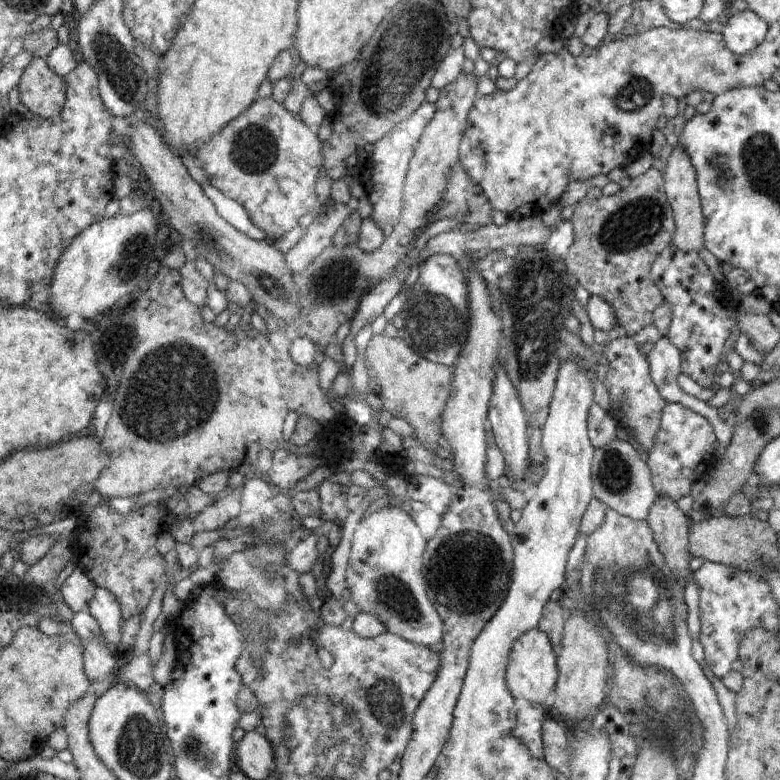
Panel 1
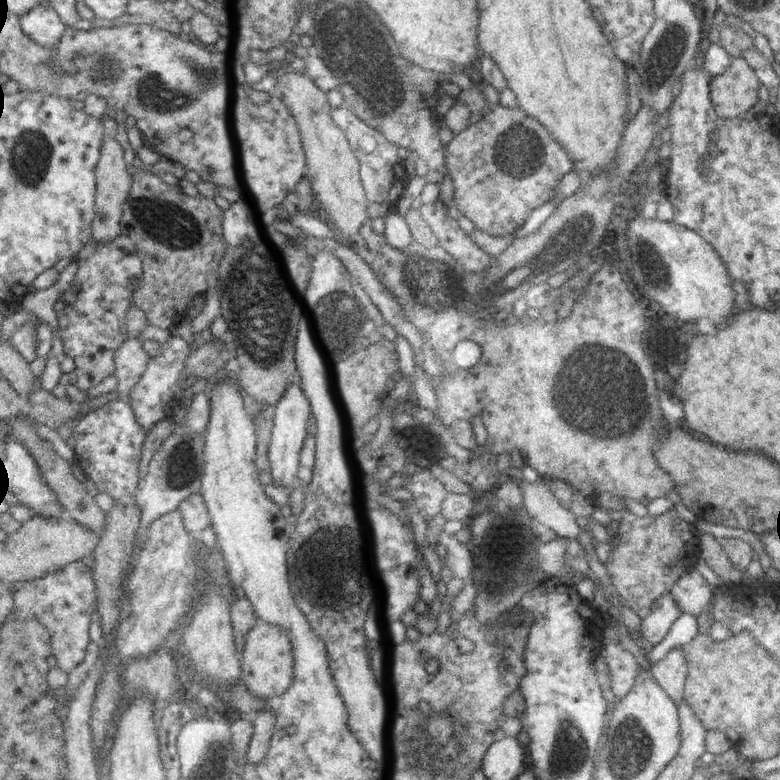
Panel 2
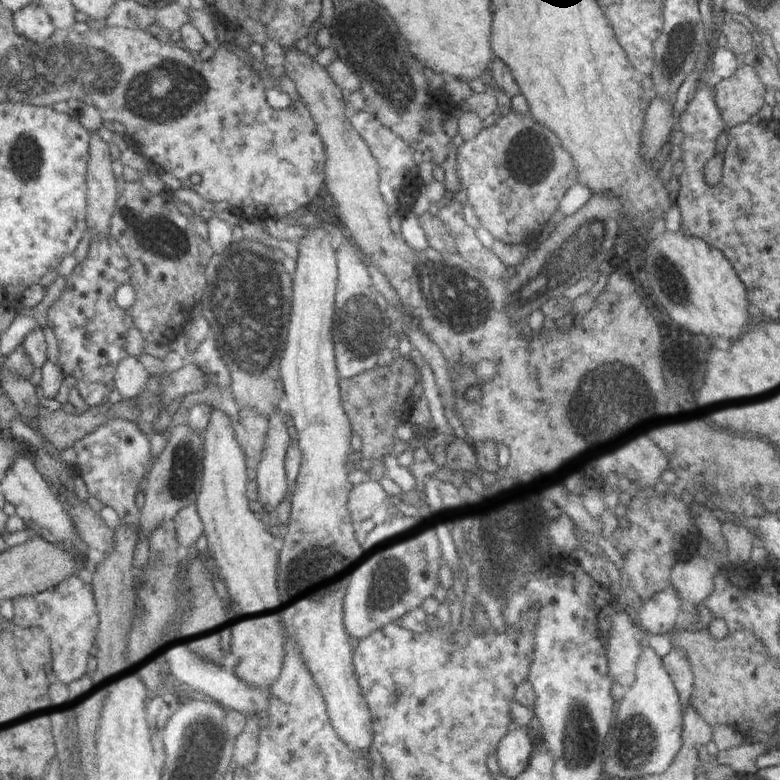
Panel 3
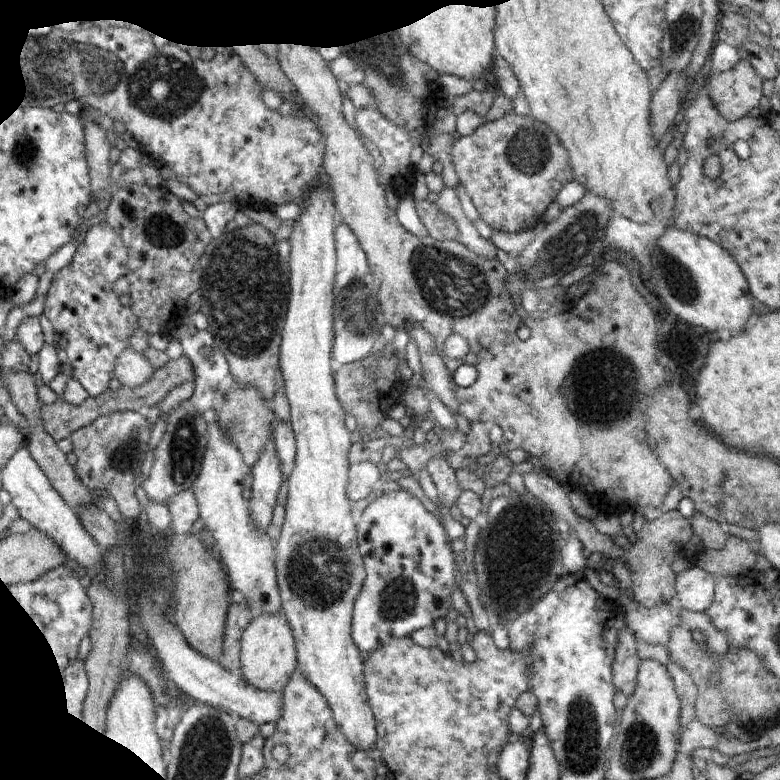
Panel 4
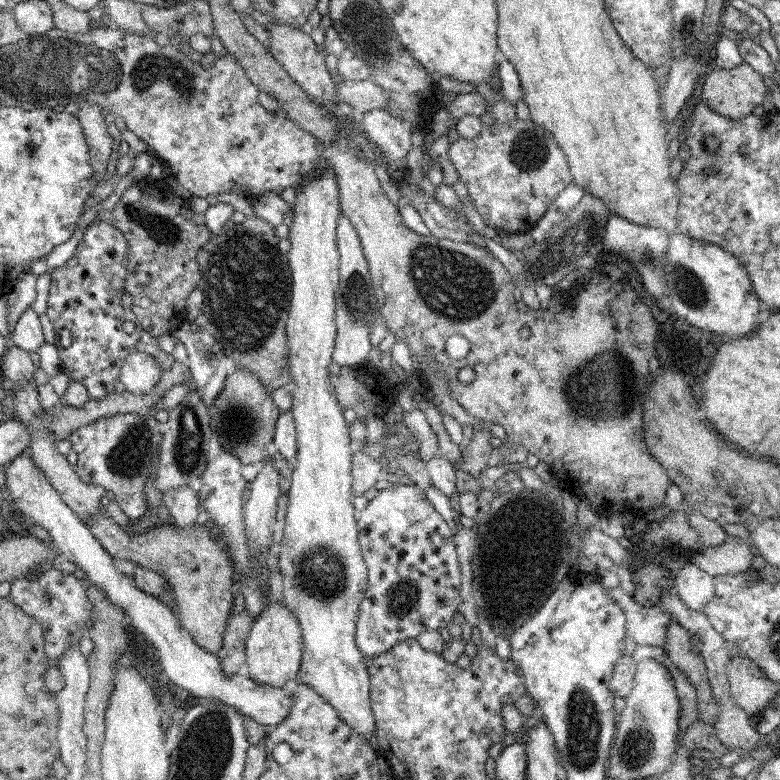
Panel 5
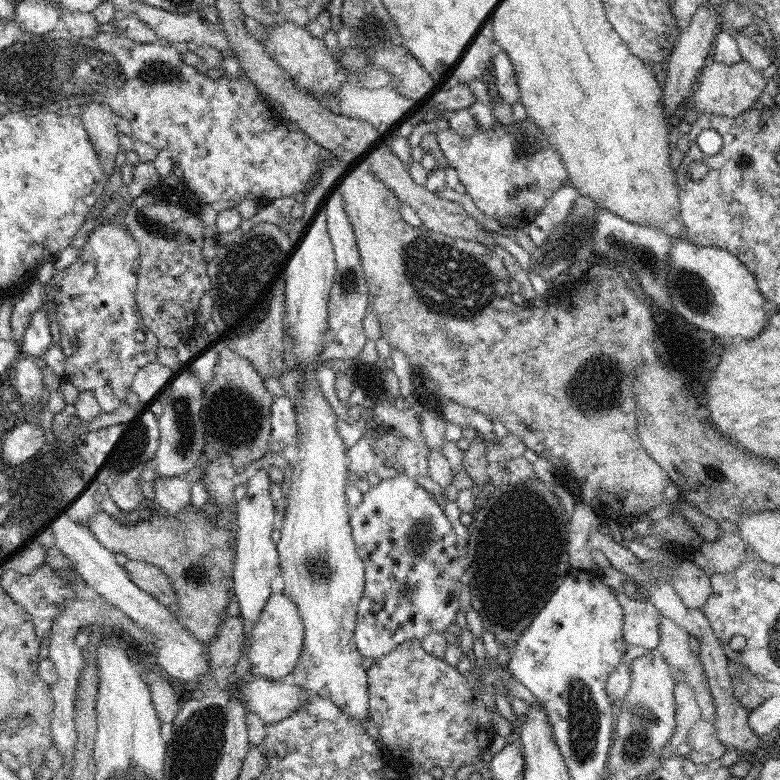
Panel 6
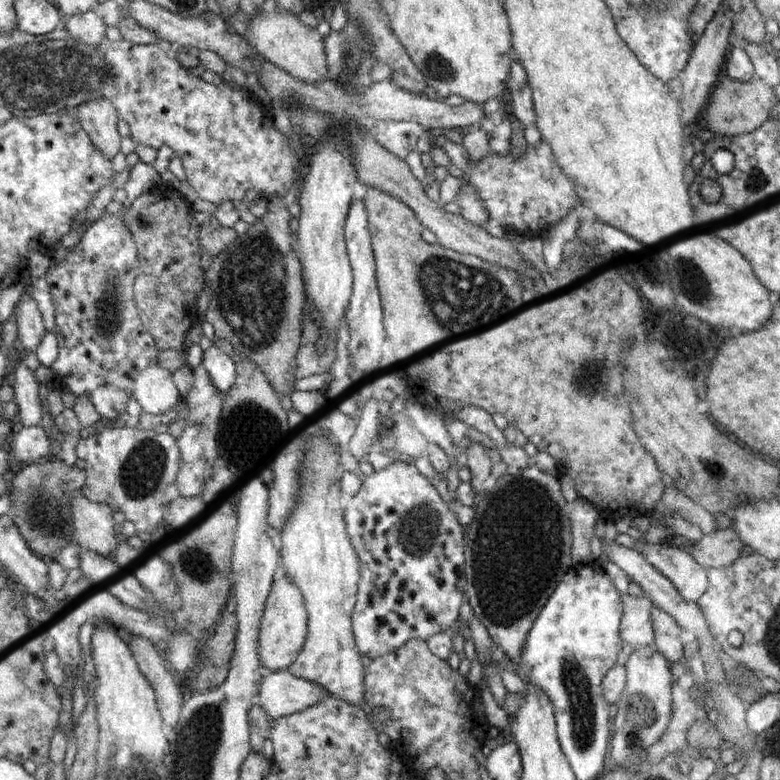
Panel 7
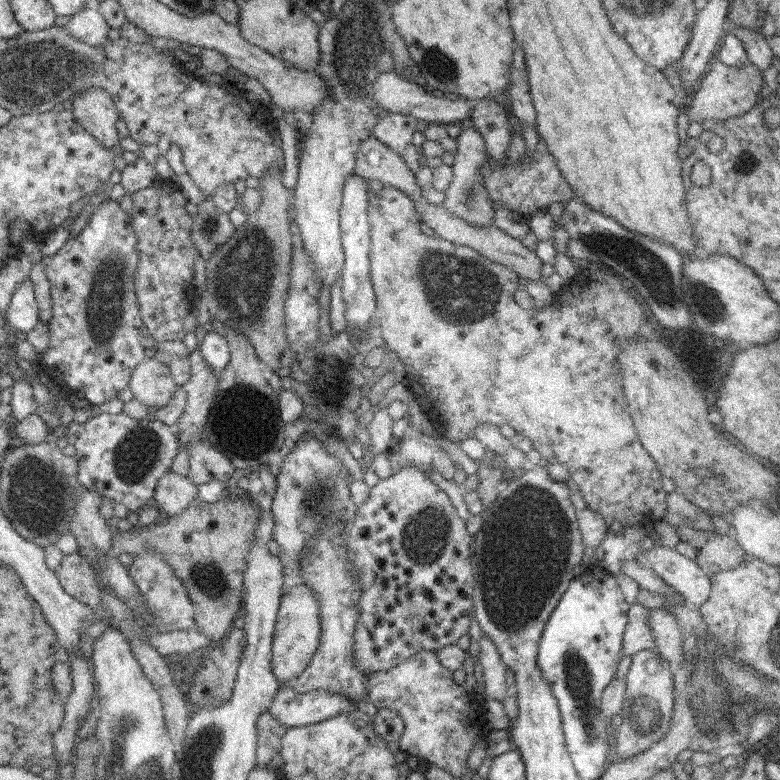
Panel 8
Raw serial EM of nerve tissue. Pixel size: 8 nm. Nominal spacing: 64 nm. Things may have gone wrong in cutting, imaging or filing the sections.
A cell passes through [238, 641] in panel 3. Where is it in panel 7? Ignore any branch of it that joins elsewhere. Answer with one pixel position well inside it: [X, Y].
[284, 628]

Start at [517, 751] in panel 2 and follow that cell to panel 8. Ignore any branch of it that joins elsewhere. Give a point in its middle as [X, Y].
[507, 773]

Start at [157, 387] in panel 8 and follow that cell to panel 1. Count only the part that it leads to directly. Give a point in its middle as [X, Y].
[662, 362]

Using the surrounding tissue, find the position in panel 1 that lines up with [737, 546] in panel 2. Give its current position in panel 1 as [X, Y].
[35, 545]

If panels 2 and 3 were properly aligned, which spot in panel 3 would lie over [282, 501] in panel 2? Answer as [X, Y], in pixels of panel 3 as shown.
[268, 517]

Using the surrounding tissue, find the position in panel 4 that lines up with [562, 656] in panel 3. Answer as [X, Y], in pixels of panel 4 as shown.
[566, 666]

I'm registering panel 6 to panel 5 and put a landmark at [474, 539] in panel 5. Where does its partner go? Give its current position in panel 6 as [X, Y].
[470, 536]

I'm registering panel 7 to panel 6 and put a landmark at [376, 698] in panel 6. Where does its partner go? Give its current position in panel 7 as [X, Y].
[374, 692]

